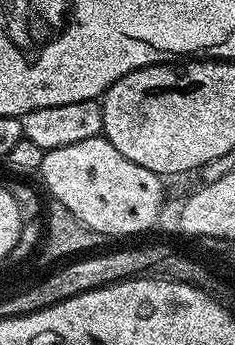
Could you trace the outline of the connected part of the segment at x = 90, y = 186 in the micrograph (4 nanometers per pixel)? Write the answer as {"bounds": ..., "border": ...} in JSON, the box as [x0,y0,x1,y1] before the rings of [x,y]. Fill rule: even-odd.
{"bounds":[38,135,163,237],"border":[[[103,135],[43,152],[38,178],[43,179],[50,198],[61,201],[77,221],[104,237],[139,235],[149,230],[163,211],[161,176],[129,161]]]}

